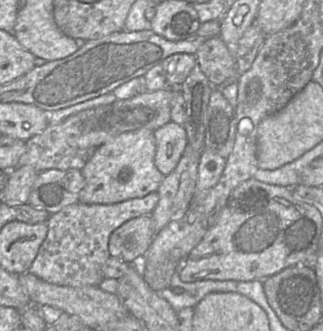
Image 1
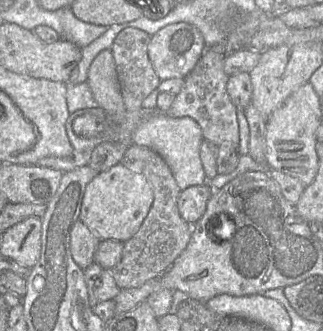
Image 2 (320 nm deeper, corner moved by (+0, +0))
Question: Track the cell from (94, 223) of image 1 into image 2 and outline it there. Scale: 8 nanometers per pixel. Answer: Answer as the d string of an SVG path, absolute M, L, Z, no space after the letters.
M210 183L190 186L181 191L177 207L181 217L188 223L196 223L205 213L207 203L214 193Z

